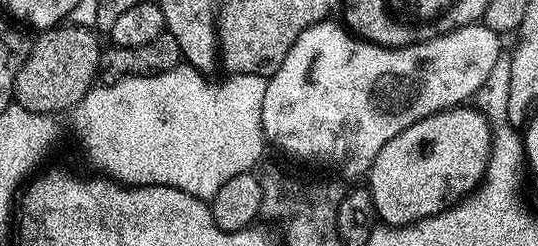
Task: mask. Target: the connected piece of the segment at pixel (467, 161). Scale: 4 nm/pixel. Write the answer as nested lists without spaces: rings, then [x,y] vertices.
[[[476,106],[449,107],[415,121],[399,137],[391,137],[369,166],[367,186],[378,220],[386,227],[409,227],[443,213],[481,186],[492,153],[490,116]]]

